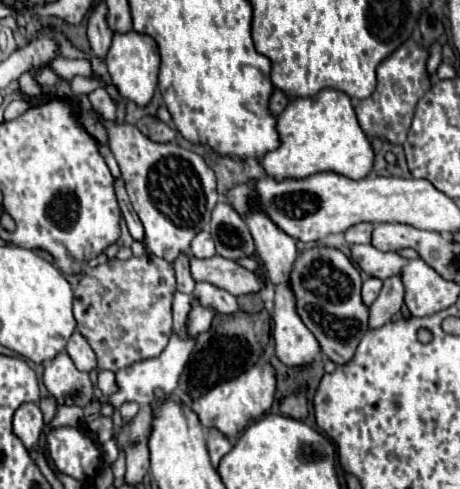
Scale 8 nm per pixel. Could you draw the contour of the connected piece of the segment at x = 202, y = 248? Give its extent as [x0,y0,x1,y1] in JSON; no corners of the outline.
[190,231,216,259]

